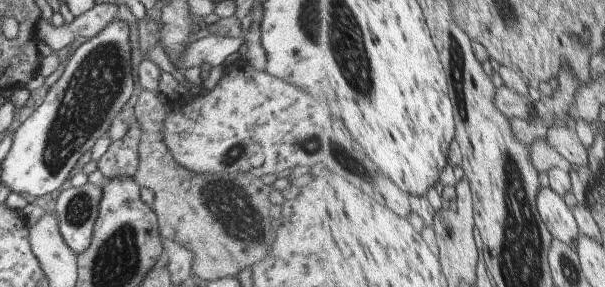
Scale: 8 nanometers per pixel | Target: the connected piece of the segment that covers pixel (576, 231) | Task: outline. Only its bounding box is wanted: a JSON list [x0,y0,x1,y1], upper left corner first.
[537,184,581,245]

